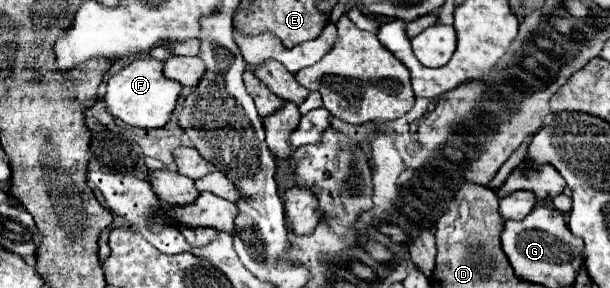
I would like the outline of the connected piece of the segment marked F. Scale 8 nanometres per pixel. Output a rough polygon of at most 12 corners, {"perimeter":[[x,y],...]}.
{"perimeter":[[132,60],[106,84],[106,112],[162,128],[182,86],[162,62]]}

